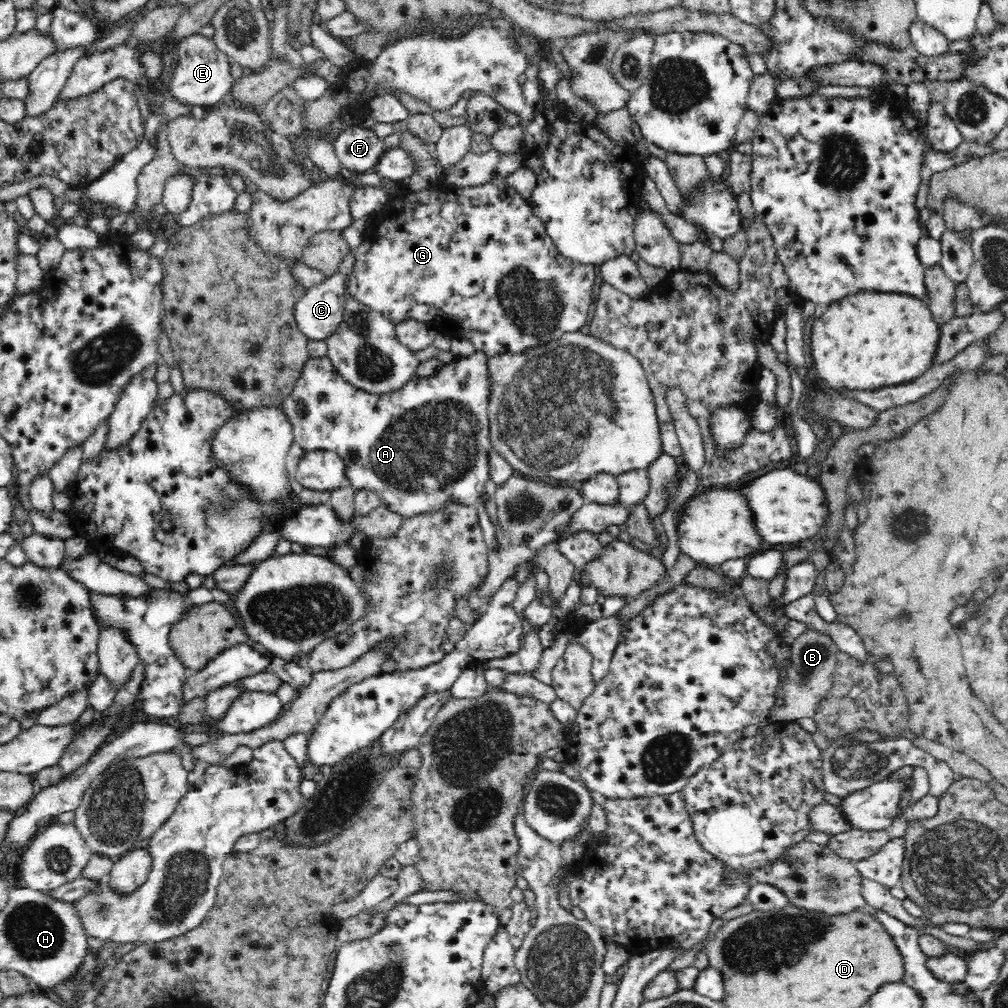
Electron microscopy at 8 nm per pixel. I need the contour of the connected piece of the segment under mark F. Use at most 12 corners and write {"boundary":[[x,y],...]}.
{"boundary":[[350,126],[333,145],[346,173],[372,171],[387,149]]}

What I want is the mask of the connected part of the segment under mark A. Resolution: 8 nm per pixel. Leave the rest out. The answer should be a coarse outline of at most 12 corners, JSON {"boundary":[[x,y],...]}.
{"boundary":[[487,353],[376,394],[328,354],[281,411],[412,519],[490,480]]}

